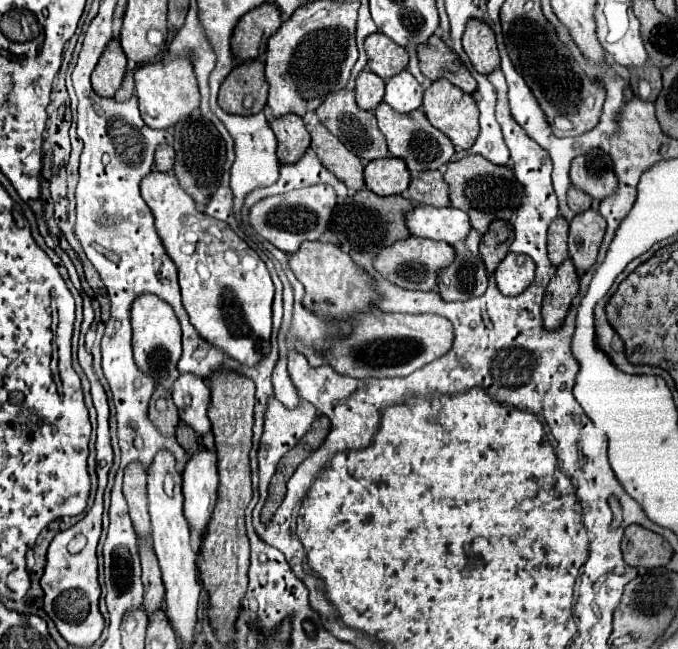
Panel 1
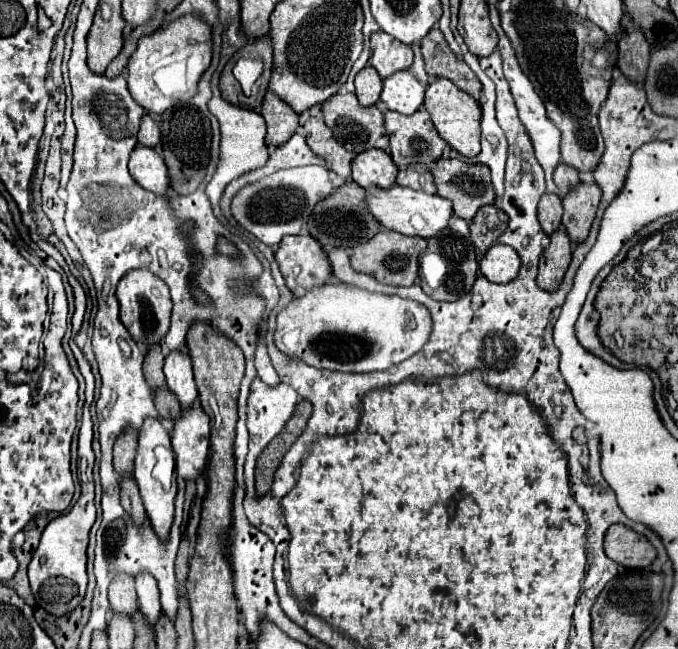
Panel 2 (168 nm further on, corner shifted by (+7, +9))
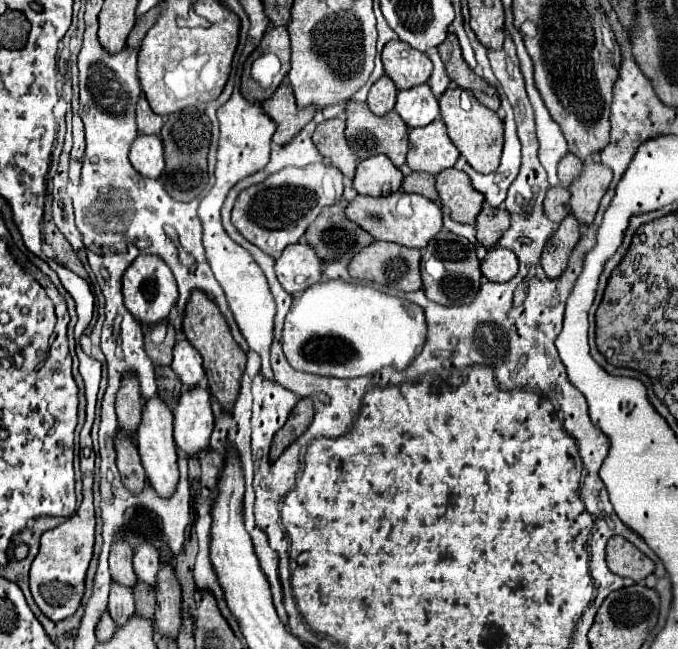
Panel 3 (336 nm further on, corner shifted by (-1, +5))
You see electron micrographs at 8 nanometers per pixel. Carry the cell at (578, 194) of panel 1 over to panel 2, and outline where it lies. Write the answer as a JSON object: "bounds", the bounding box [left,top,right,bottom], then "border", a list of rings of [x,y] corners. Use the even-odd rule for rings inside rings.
{"bounds":[554,162,580,192],"border":[[[560,162],[554,170],[554,182],[562,192],[568,192],[572,188],[576,188],[576,182],[580,182],[578,178],[578,170],[572,166],[566,166],[564,162]]]}

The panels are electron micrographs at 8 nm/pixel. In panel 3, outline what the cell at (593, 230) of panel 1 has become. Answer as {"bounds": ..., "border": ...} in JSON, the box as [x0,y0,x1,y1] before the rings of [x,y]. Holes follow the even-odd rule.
{"bounds":[570,164,612,226],"border":[[[584,164],[584,172],[570,184],[572,214],[580,224],[590,226],[594,222],[600,198],[606,194],[612,180],[612,172],[602,164]]]}

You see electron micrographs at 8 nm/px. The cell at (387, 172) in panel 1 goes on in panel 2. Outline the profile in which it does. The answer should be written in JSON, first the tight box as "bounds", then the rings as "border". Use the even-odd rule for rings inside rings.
{"bounds":[352,150,396,188],"border":[[[366,150],[352,160],[352,180],[362,188],[388,188],[396,182],[396,174],[396,164],[382,150]]]}

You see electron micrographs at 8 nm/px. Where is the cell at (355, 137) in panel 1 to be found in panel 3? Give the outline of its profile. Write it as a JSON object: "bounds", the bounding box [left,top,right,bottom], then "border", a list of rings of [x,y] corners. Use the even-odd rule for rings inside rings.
{"bounds":[346,102,408,168],"border":[[[348,102],[346,106],[346,140],[358,158],[370,158],[376,154],[386,154],[398,168],[406,162],[408,150],[408,126],[396,112],[388,112],[384,116],[376,116],[364,102]]]}

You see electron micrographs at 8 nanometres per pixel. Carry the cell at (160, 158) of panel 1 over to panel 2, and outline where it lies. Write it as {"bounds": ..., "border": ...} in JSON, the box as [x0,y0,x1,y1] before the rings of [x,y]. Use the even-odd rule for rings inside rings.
{"bounds":[138,114,160,146],"border":[[[144,114],[142,120],[140,120],[140,130],[138,130],[138,142],[144,144],[144,146],[158,146],[160,142],[160,130],[158,130],[158,124],[148,116]]]}

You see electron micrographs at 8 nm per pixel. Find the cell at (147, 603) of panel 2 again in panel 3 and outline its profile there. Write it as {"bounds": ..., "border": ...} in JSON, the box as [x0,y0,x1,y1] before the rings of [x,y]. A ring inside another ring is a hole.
{"bounds":[134,544,160,588],"border":[[[142,544],[134,550],[134,572],[140,582],[156,588],[156,574],[160,568],[160,554],[154,546]]]}

